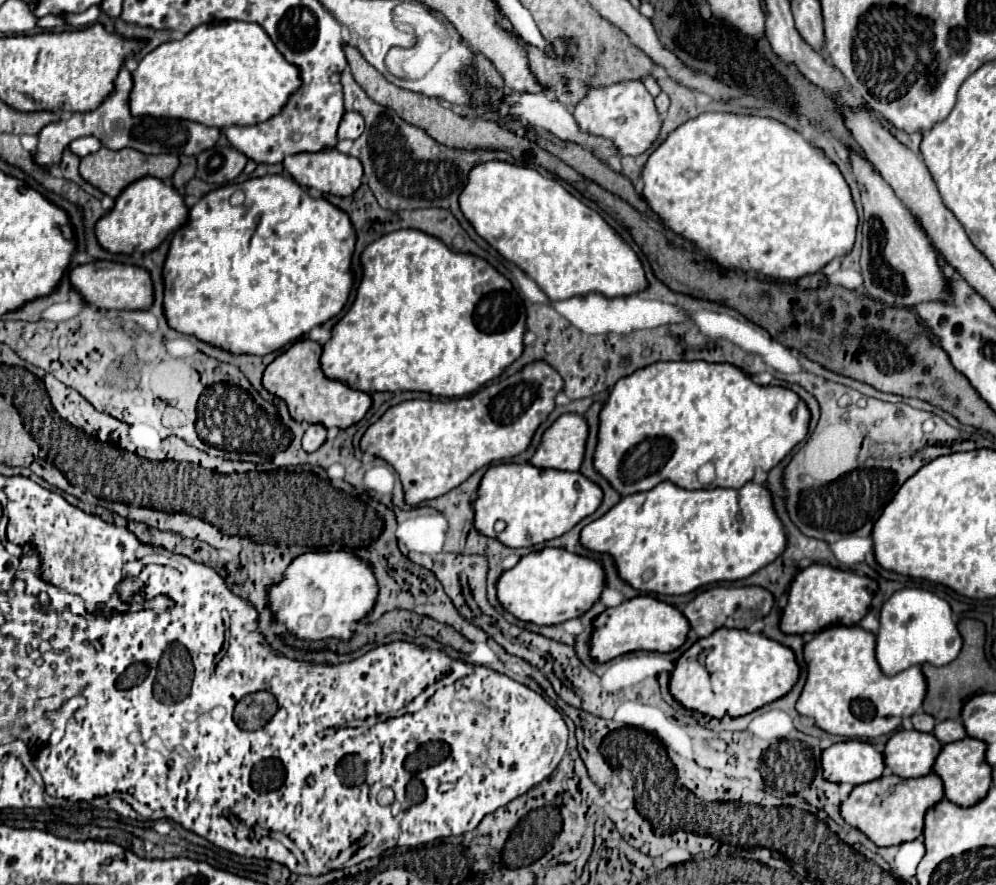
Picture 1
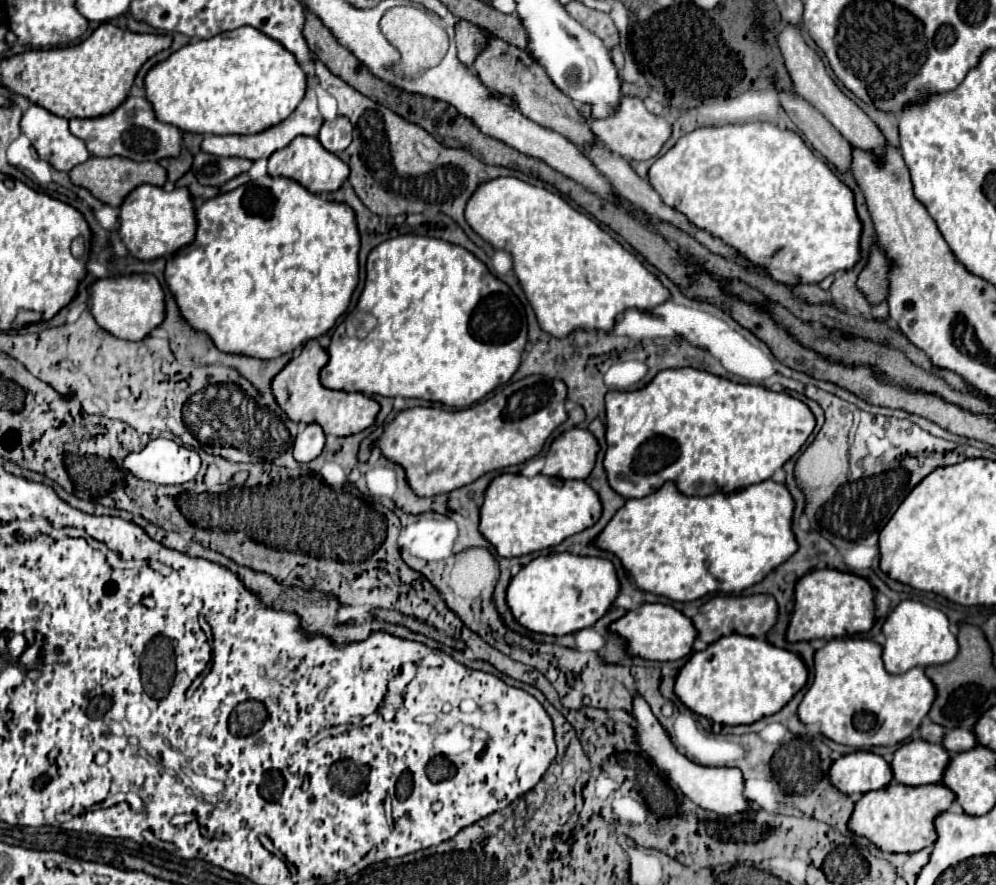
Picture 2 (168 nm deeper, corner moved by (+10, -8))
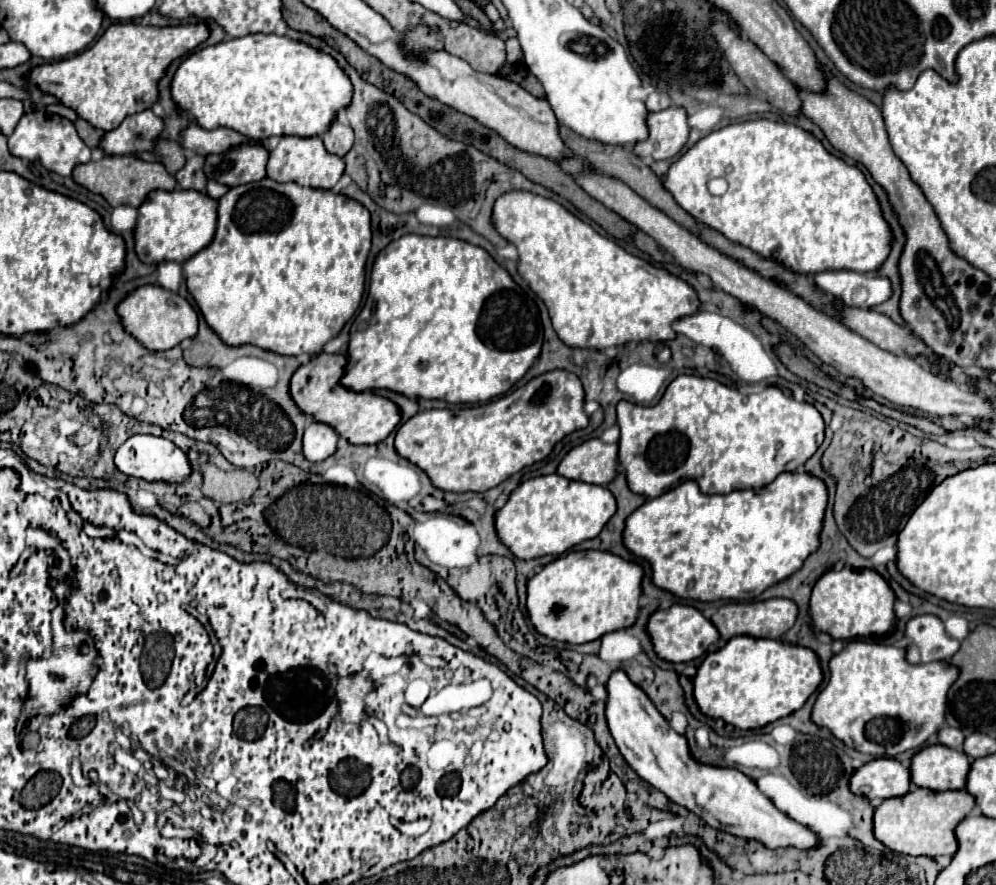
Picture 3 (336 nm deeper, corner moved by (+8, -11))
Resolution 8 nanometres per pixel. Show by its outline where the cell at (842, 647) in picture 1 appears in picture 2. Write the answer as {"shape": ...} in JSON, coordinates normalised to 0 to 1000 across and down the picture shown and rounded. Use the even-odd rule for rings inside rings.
{"shape":[[[834,722],[818,738],[818,767],[802,797],[808,819],[820,817],[822,826],[838,840],[858,846],[895,844],[907,840],[931,810],[941,779],[927,754],[895,763],[887,754],[887,731],[870,722]]]}

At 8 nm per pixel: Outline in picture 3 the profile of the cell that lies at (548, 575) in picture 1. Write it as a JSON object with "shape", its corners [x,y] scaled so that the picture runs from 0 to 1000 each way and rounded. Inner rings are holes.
{"shape":[[[601,621],[571,624],[557,631],[529,658],[529,694],[537,712],[549,721],[587,728],[609,714],[634,707],[642,692],[646,642]]]}

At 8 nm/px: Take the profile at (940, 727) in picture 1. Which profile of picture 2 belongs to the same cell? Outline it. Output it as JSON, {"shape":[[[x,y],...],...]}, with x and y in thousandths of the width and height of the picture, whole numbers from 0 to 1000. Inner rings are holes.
{"shape":[[[955,824],[949,835],[947,835],[947,844],[955,851],[955,853],[963,853],[967,849],[975,849],[983,842],[983,837],[979,835],[977,826],[971,824]]]}

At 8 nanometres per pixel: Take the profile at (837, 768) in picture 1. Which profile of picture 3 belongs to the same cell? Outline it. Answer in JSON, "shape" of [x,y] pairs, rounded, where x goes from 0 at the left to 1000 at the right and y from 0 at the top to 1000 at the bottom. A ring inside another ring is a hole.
{"shape":[[[881,856],[860,868],[852,881],[856,897],[868,899],[877,906],[907,899],[913,895],[913,868],[897,856]]]}

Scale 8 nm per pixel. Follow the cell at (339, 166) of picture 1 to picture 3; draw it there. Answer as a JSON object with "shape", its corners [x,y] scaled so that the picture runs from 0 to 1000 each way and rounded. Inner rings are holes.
{"shape":[[[284,154],[278,167],[272,169],[268,183],[268,199],[276,206],[298,206],[310,212],[326,212],[332,215],[346,194],[344,179],[330,174],[320,154],[302,156],[302,154]]]}

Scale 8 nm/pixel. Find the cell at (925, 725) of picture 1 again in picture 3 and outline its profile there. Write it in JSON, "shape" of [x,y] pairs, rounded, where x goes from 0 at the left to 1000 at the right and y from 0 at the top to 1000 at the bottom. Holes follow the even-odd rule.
{"shape":[[[945,820],[941,825],[941,838],[953,845],[961,845],[965,847],[965,838],[967,838],[967,827],[963,823],[955,823],[955,820]]]}

